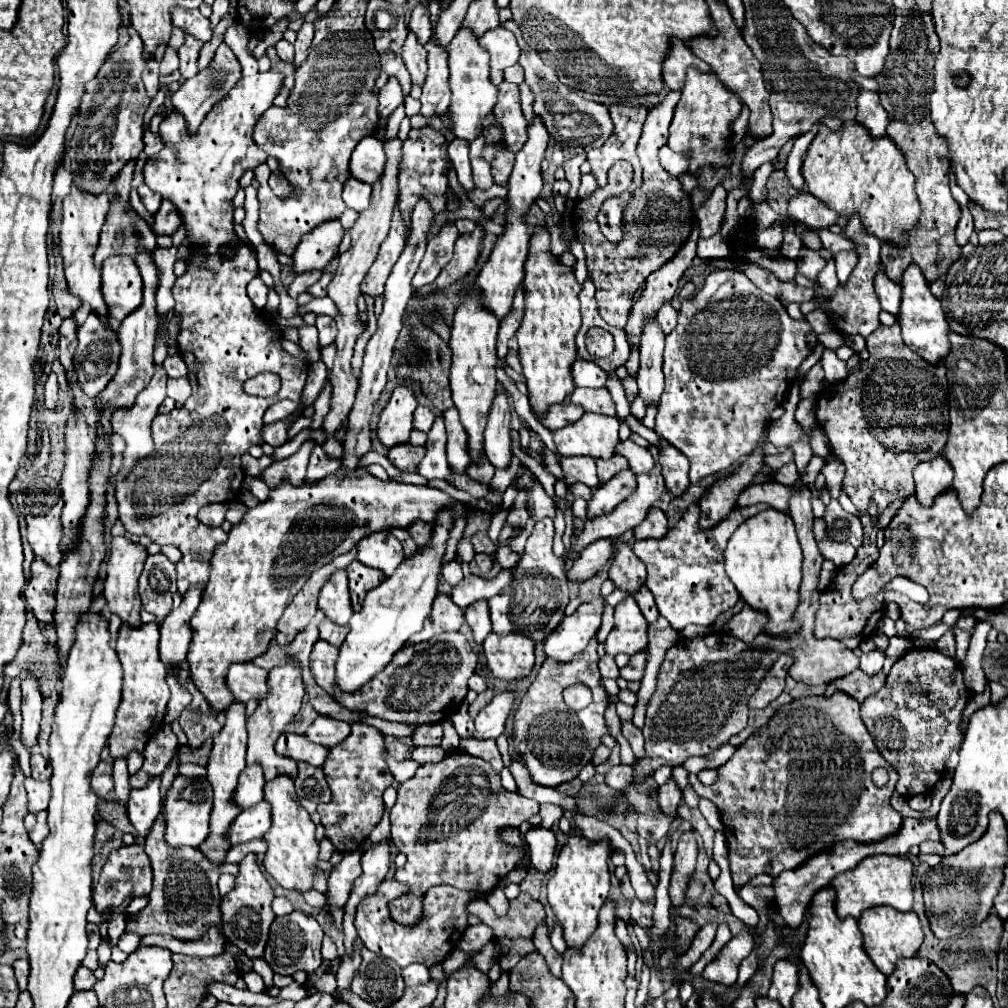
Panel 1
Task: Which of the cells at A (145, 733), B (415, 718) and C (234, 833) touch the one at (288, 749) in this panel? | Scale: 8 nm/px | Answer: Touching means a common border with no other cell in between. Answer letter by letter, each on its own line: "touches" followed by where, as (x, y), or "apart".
A: apart
B: apart
C: apart

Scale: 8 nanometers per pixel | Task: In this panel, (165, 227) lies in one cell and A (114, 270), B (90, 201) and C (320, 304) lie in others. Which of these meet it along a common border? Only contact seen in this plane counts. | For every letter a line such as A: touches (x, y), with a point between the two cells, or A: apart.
A: apart
B: apart
C: apart

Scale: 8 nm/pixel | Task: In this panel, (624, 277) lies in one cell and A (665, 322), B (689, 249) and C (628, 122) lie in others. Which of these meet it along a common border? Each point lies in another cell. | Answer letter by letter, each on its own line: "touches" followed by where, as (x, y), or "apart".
A: apart
B: touches (673, 255)
C: touches (637, 153)

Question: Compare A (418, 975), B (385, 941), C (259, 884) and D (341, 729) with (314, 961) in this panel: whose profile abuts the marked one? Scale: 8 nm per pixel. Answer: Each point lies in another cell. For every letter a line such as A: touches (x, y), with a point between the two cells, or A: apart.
A: apart
B: apart
C: touches (268, 936)
D: apart

